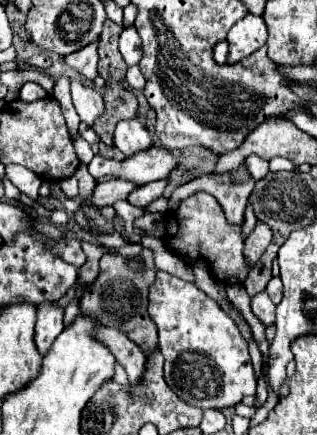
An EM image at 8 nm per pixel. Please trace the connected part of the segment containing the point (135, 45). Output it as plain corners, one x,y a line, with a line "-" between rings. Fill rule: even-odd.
129,26
123,30
121,40
119,40
119,50
121,50
121,56
127,62
127,66
139,64
143,50
141,50
141,40
139,40
139,34
135,32
135,26

